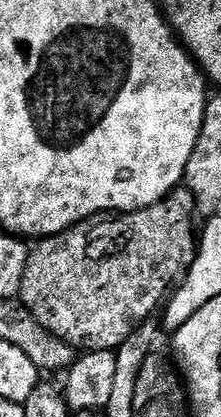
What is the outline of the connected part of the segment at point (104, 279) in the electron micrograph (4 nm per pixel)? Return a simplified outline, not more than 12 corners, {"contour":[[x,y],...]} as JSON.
{"contour":[[195,196],[87,217],[27,254],[18,300],[114,351],[197,252]]}

